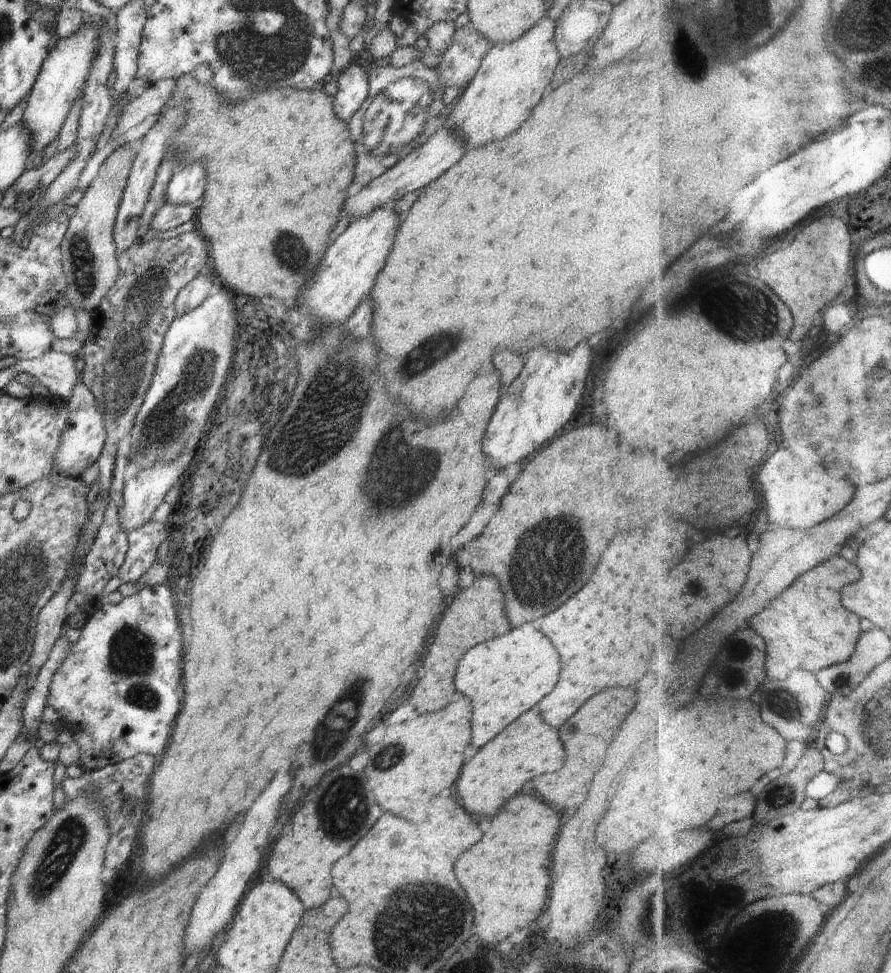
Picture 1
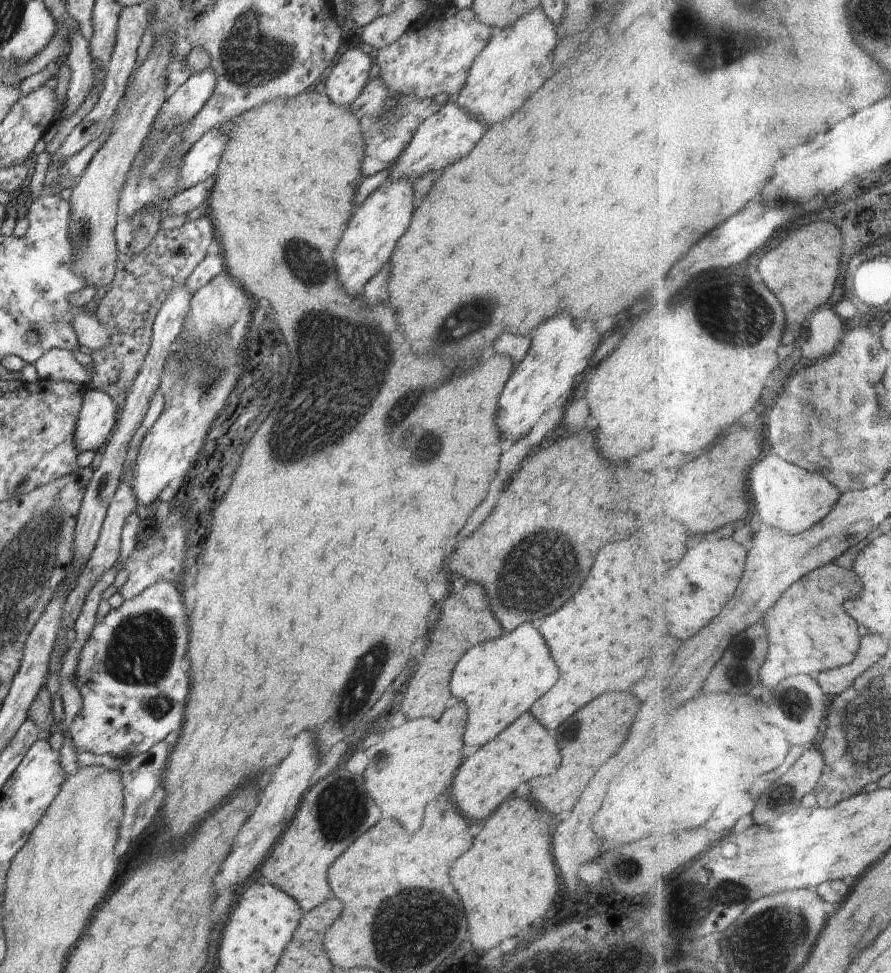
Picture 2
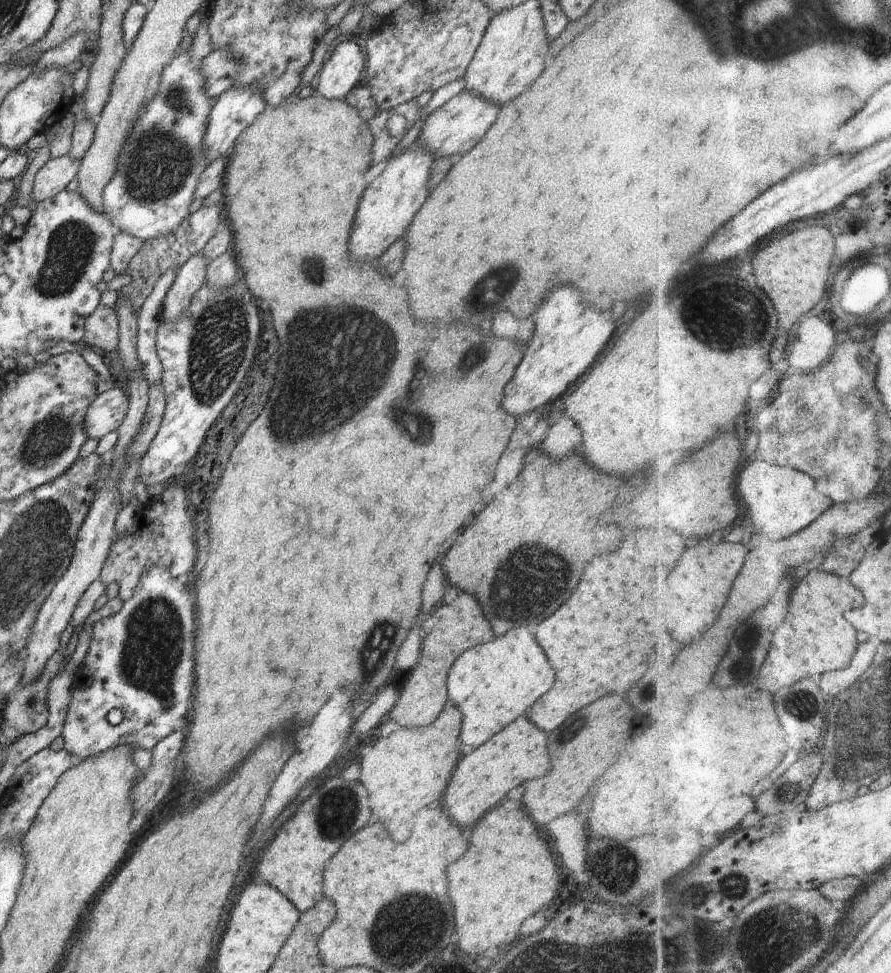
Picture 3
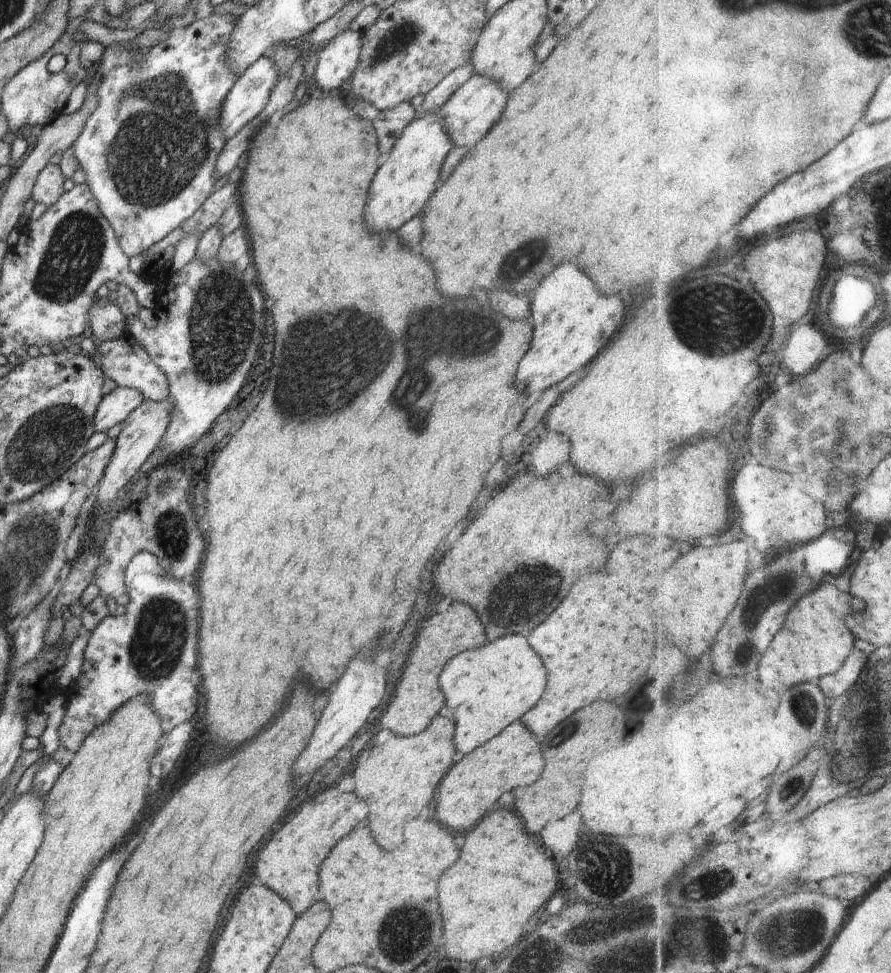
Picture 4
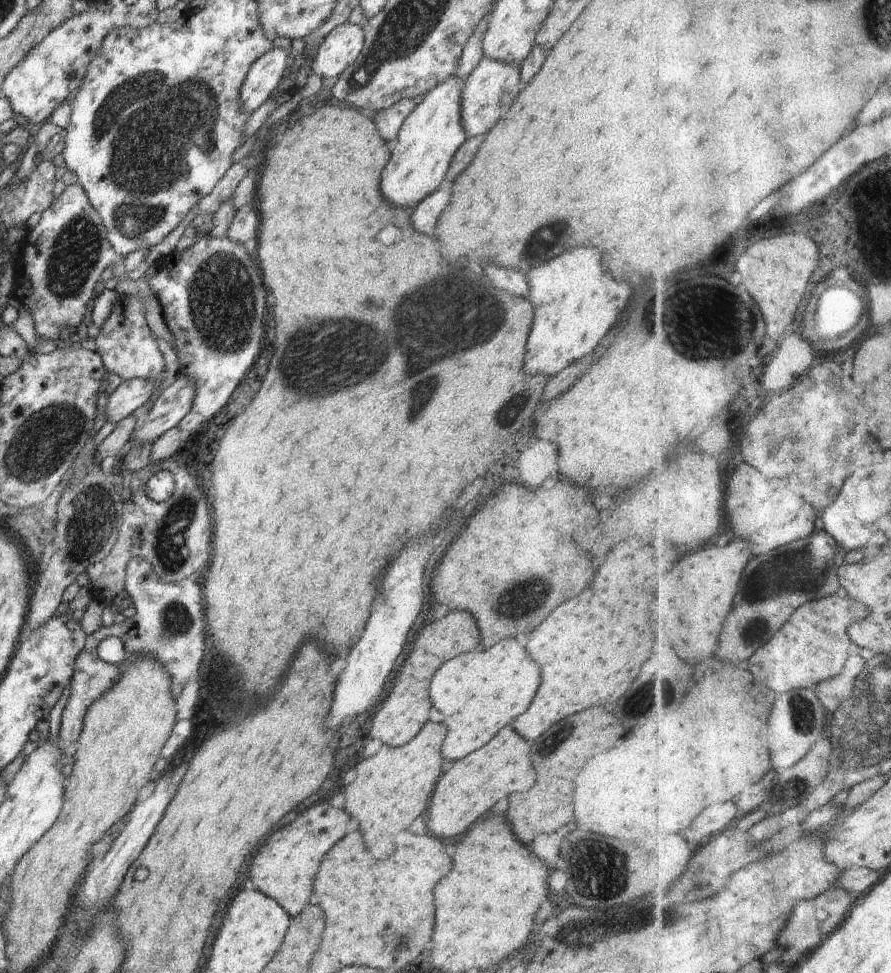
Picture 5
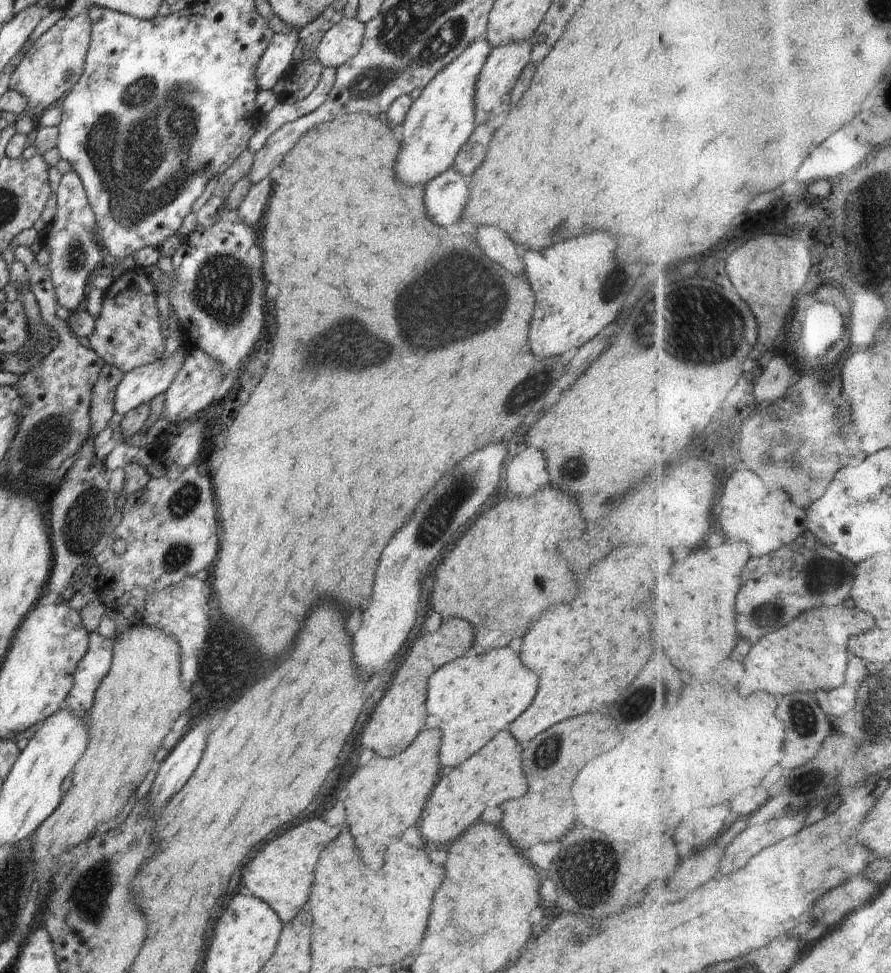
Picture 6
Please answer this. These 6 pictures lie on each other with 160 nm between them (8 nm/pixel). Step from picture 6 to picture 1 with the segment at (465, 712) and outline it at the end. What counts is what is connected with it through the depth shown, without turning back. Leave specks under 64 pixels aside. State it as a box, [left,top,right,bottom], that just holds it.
[454,621,560,748]

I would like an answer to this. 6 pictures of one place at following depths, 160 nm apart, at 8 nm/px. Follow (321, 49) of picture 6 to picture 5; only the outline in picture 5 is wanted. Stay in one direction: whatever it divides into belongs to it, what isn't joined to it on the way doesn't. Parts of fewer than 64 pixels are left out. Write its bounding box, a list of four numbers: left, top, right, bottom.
[309,21,364,79]

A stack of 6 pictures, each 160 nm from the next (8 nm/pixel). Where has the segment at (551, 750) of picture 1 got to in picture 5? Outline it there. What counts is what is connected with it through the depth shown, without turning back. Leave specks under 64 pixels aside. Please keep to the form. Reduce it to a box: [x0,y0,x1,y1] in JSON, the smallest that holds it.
[426,725,537,839]

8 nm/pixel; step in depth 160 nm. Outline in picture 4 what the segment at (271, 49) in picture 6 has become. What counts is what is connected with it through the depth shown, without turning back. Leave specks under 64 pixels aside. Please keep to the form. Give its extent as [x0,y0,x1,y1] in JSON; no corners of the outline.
[219,56,278,142]

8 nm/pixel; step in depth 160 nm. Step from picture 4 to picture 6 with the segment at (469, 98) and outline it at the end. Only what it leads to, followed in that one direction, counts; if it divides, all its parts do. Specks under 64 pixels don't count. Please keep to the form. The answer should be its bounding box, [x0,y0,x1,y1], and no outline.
[475,40,531,126]

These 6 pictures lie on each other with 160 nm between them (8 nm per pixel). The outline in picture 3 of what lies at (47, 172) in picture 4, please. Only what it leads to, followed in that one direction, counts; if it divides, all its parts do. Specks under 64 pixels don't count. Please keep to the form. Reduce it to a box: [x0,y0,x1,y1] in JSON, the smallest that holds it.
[31,155,82,203]

